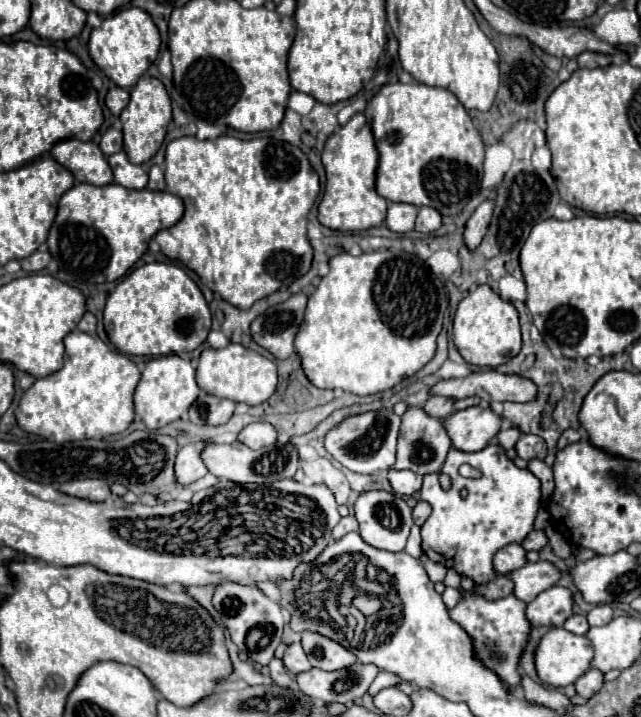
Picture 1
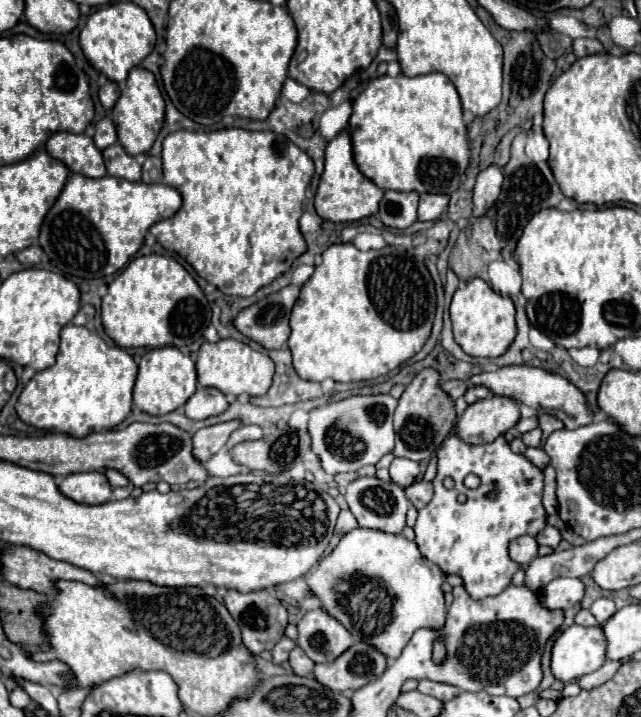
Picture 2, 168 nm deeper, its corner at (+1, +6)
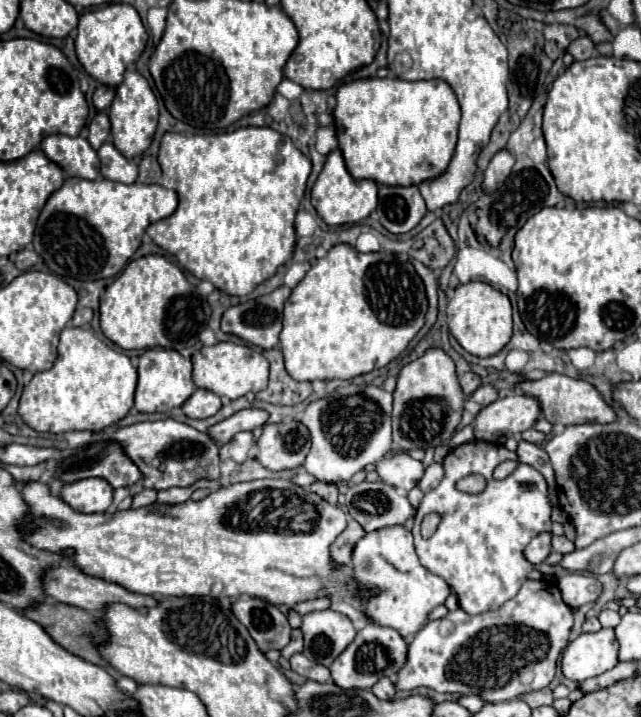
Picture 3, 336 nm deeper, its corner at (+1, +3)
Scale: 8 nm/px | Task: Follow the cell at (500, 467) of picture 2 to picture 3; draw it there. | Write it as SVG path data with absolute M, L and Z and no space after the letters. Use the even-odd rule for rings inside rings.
M470 441L452 449L444 459L444 479L434 491L424 495L414 517L412 533L422 565L450 585L458 597L458 605L468 615L498 609L520 591L528 573L534 569L524 557L524 549L532 537L552 527L552 505L542 473L518 461L506 479L494 479L494 469L504 461L518 461L518 455L496 443ZM470 473L478 473L488 481L480 495L468 495L456 489L456 483ZM428 513L440 515L440 523L434 535L424 539L420 525Z

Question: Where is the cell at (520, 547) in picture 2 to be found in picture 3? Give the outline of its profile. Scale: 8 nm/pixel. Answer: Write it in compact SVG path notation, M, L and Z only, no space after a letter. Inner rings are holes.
M540 533L528 543L524 555L530 563L538 565L550 555L550 551L552 551L552 533Z

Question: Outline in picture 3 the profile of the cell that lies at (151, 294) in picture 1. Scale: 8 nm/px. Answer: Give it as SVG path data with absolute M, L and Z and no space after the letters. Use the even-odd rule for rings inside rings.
M146 255L140 259L132 259L120 277L108 285L106 293L100 299L100 327L102 333L116 343L120 349L178 349L192 347L198 341L200 331L208 325L208 303L196 293L196 289L186 281L180 267L168 261L162 255Z

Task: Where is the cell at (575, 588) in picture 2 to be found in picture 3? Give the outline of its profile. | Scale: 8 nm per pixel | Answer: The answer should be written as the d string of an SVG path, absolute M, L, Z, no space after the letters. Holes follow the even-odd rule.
M566 573L558 579L558 589L562 593L562 599L570 607L582 607L586 603L592 603L602 593L602 583L594 575L584 573Z

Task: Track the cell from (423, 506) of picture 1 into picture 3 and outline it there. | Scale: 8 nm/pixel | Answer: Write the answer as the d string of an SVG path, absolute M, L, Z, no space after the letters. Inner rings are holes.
M432 463L430 467L426 467L426 473L424 473L424 477L420 479L418 487L420 487L424 493L428 493L428 491L432 491L432 489L442 481L442 475L444 475L442 465L440 465L440 463Z

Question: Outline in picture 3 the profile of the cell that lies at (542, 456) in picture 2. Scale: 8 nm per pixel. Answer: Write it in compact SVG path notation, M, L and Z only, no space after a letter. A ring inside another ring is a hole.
M524 439L518 441L518 449L516 449L516 455L522 463L528 463L532 467L536 467L544 477L546 477L546 483L548 483L548 489L550 493L556 491L556 481L554 481L554 469L550 465L550 459L546 455L546 451L540 447L540 445L534 445L534 443L528 443Z

